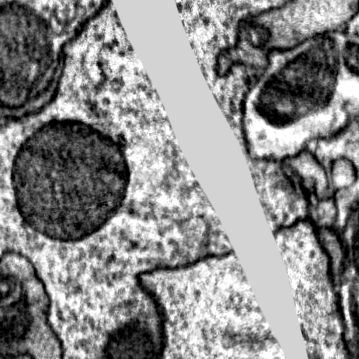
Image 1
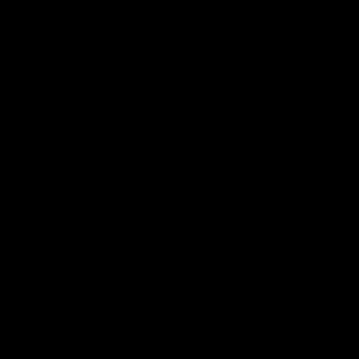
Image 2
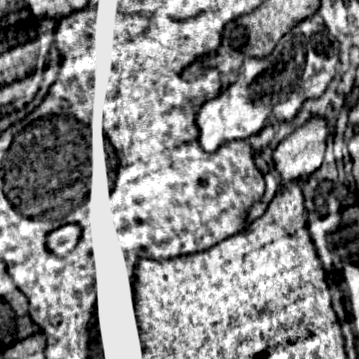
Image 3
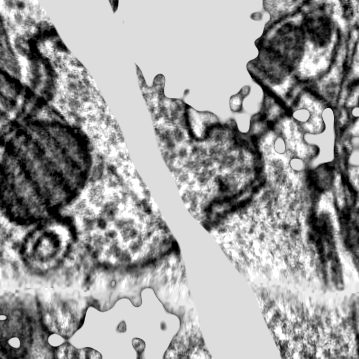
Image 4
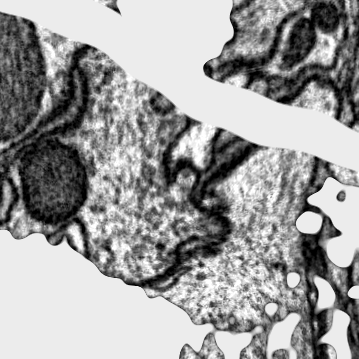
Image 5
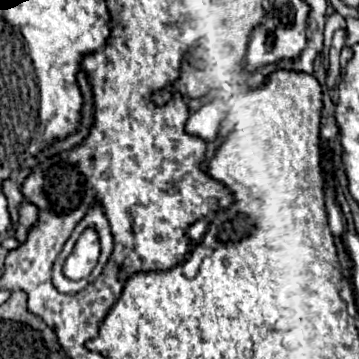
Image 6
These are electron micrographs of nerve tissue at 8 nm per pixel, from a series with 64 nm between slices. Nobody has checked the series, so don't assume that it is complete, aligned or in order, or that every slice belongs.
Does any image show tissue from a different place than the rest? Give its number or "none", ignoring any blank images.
none

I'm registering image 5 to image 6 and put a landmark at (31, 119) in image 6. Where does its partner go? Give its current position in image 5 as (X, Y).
(31, 106)

